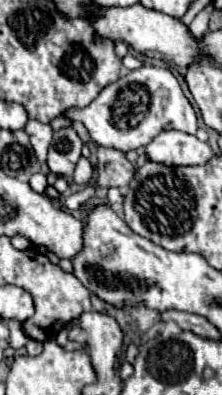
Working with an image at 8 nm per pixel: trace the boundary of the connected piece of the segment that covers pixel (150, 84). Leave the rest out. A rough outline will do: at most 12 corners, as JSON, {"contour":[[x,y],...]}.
{"contour":[[142,66],[106,86],[80,120],[122,152],[162,130],[196,134],[196,112],[168,68]]}

